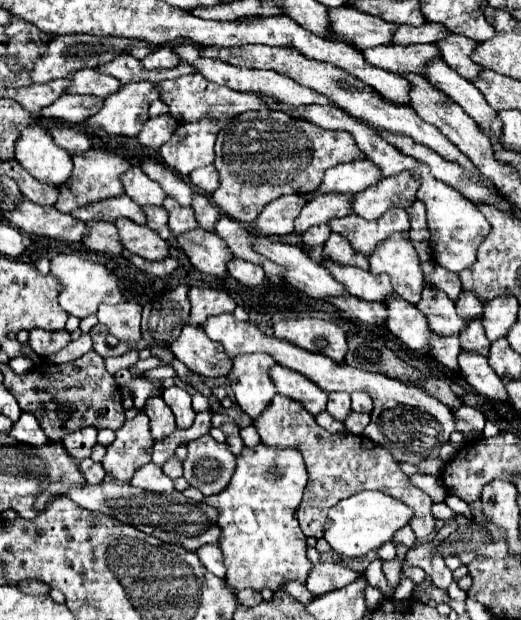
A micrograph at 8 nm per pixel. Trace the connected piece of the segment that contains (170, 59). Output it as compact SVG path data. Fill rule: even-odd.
M178 38L173 42L167 42L142 60L144 68L146 70L166 70L176 67L180 63L180 60L174 51L174 47L180 44L187 45L195 43L183 38Z

